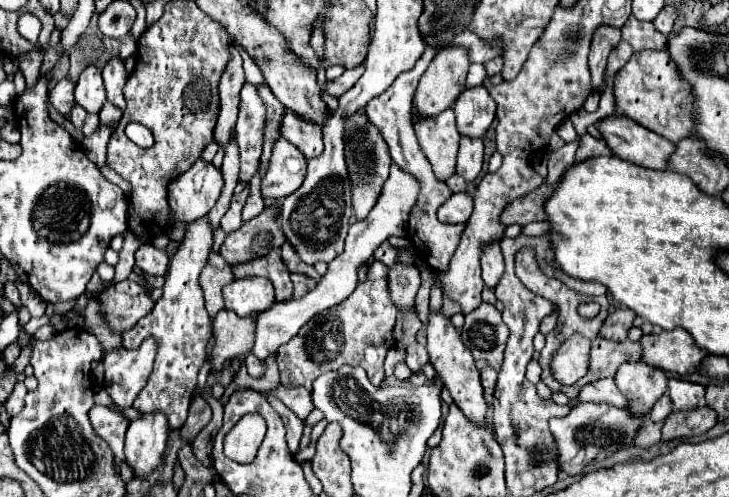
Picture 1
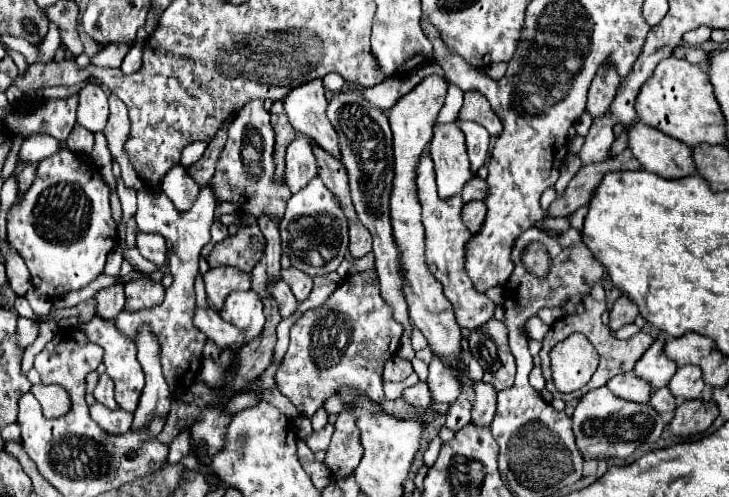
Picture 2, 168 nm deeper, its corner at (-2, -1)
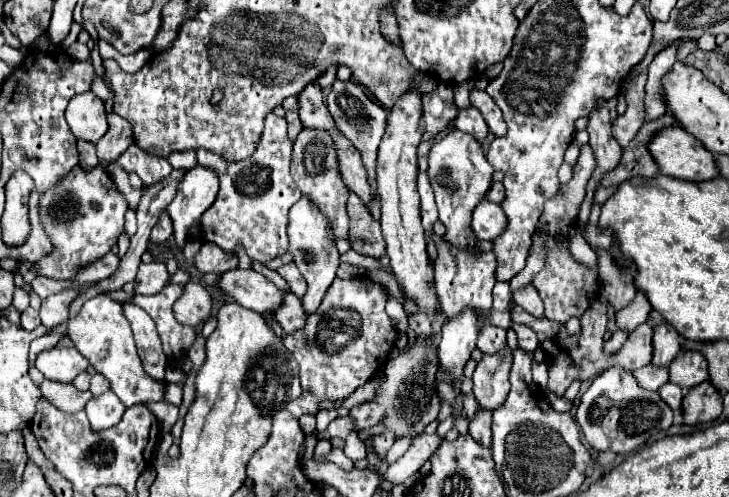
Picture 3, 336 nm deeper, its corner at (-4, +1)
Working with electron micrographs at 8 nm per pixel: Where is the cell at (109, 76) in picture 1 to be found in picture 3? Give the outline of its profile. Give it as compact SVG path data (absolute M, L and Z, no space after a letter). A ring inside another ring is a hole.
M110 112L108 114L108 124L110 124L108 132L96 144L100 160L114 160L114 158L118 158L134 142L132 126L130 126L128 120L120 118L116 112Z

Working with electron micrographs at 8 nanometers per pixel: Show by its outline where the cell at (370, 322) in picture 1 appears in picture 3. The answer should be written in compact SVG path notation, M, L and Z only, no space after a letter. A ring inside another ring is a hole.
M356 276L350 280L336 278L328 288L328 294L324 296L316 314L310 314L306 318L304 328L284 336L284 346L294 354L296 362L300 364L302 394L300 398L288 402L286 406L290 414L294 414L294 418L300 418L304 414L314 416L320 410L318 408L320 402L324 400L344 400L358 386L366 384L384 368L384 364L388 362L388 354L394 348L394 342L398 338L398 330L394 330L394 322L386 314L386 302L388 302L386 290L380 284L372 282L368 276Z

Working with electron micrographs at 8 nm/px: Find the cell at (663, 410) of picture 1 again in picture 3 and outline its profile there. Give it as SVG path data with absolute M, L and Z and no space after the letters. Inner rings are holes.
M668 382L668 384L664 384L664 386L660 388L660 398L662 398L674 412L678 412L678 410L680 410L680 404L682 404L682 388L676 386L676 384L672 384L672 382Z

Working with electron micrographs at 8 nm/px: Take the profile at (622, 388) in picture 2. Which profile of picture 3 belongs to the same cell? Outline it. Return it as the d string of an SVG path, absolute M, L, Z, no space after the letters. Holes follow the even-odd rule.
M644 366L632 374L640 382L640 386L644 386L644 390L660 390L668 382L668 370L666 368Z

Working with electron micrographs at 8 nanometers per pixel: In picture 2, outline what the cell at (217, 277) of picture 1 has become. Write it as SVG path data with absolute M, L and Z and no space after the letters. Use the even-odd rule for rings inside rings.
M218 266L210 268L204 274L204 284L210 306L214 310L222 310L224 300L228 298L230 292L246 292L252 288L252 276L232 266Z

